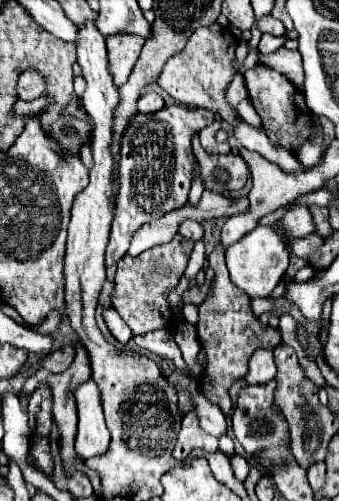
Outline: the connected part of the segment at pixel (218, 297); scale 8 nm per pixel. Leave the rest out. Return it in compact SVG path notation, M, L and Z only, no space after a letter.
M217 245L215 251L209 255L209 265L215 271L215 279L211 283L213 295L199 305L199 323L197 323L197 337L207 355L207 365L199 375L199 391L209 399L209 403L217 405L223 415L229 415L233 409L233 401L229 397L229 387L237 379L245 379L247 363L255 349L275 349L281 345L279 328L263 325L249 307L249 297L237 289L227 273L225 267L225 253L223 247Z

